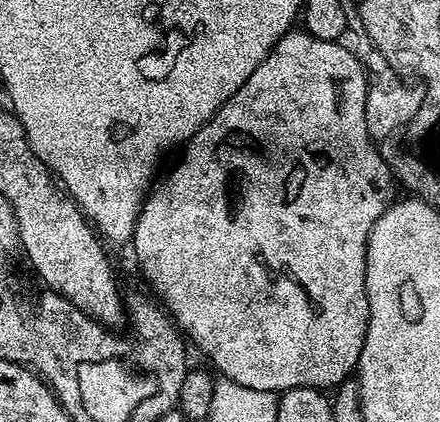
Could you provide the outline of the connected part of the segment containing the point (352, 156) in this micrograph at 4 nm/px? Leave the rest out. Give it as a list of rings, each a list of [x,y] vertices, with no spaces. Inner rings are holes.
[[[305,31],[298,32],[284,34],[273,51],[269,51],[261,67],[257,67],[240,89],[182,146],[183,161],[177,162],[164,177],[162,174],[144,197],[133,238],[135,257],[148,283],[155,288],[154,296],[162,302],[176,326],[189,338],[190,344],[195,344],[223,372],[220,374],[226,380],[276,395],[297,387],[331,391],[356,372],[369,323],[365,287],[367,240],[373,231],[373,223],[381,219],[393,201],[390,167],[383,162],[366,127],[367,75],[362,62],[341,47],[338,41],[317,39]]]

